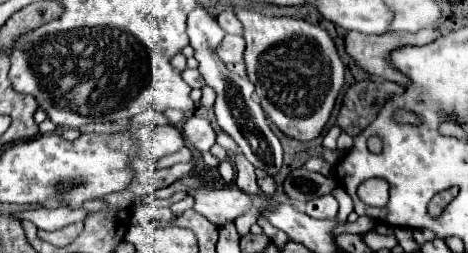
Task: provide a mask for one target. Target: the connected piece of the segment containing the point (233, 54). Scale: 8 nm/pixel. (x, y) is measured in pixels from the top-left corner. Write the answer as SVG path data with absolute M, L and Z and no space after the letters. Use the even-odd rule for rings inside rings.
M226 34L224 40L222 40L220 46L218 46L218 54L230 54L230 62L242 62L244 38L242 38L242 36ZM226 46L230 46L230 50L226 50Z

